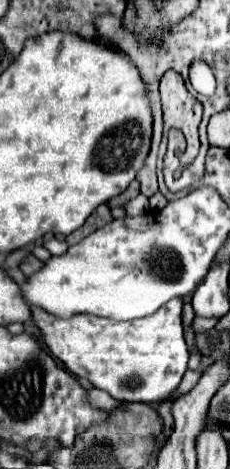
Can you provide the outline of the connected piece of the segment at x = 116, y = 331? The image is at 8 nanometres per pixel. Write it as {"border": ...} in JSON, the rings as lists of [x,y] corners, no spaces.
{"border":[[[170,300],[160,312],[130,322],[100,316],[60,320],[40,312],[40,308],[32,308],[32,318],[42,330],[50,352],[64,362],[66,370],[90,380],[92,386],[106,390],[114,400],[158,404],[170,398],[188,370],[188,346],[182,334],[182,300]]]}

